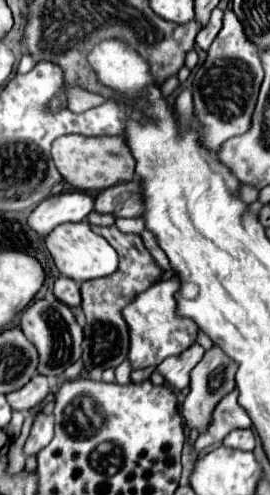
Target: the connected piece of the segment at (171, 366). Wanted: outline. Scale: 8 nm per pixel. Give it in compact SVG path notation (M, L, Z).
M194 342L180 356L170 356L168 360L164 360L156 370L166 378L166 382L172 388L184 390L190 384L192 368L198 364L198 360L202 360L202 356L204 356L204 348L198 342Z

